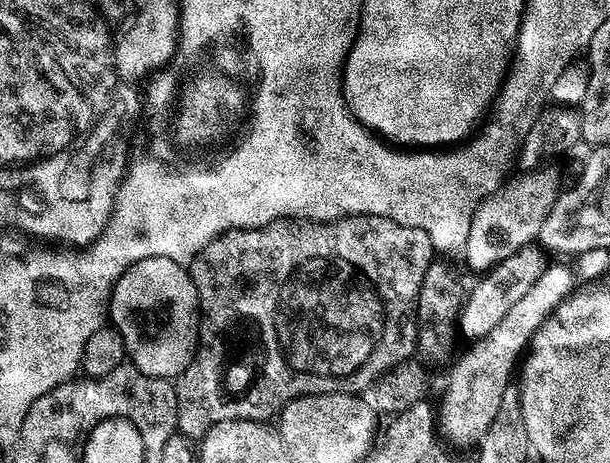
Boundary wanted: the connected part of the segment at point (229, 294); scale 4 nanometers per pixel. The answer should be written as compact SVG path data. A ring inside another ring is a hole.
M348 215L344 219L334 219L329 223L315 223L313 219L277 219L264 225L263 227L241 227L239 231L224 231L217 235L212 242L201 251L199 255L193 256L189 260L188 270L192 281L196 285L198 294L198 348L194 351L192 361L188 369L179 375L174 383L174 396L176 397L176 413L178 414L177 430L191 441L201 440L213 423L220 421L232 421L233 419L256 419L260 421L260 413L252 409L240 409L232 405L234 409L228 409L228 397L222 399L218 395L218 379L226 379L228 367L236 367L238 349L242 345L258 343L258 339L268 345L266 351L272 351L270 343L280 343L276 345L282 351L282 359L288 359L284 363L284 387L282 387L282 397L290 395L292 389L300 391L300 396L304 395L333 395L347 394L358 395L366 391L375 383L375 378L394 370L401 363L409 360L412 353L415 354L418 346L418 327L416 323L415 311L417 309L417 293L420 292L420 281L424 281L424 269L434 261L436 252L428 233L412 229L408 225L400 225L388 217L376 217L375 215ZM282 323L300 323L300 329L282 329ZM368 367L369 375L355 375L360 369Z

